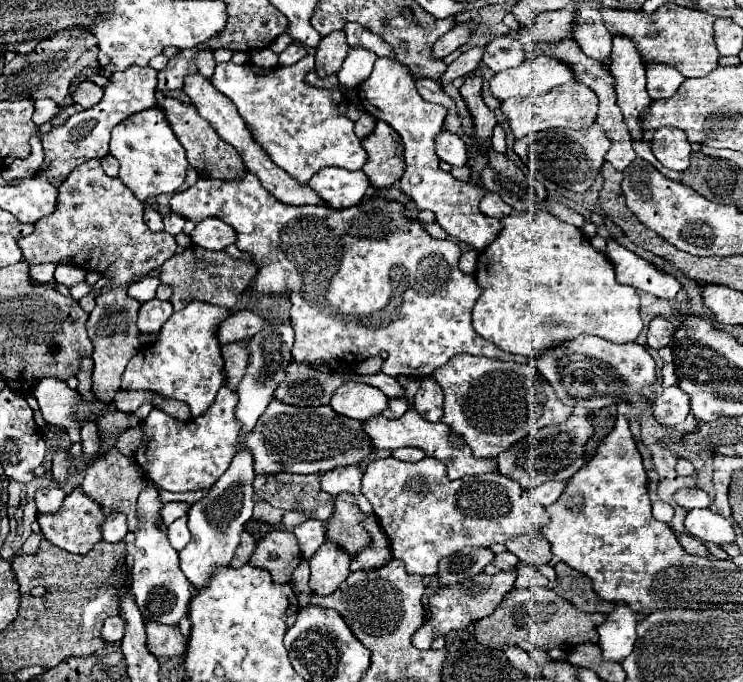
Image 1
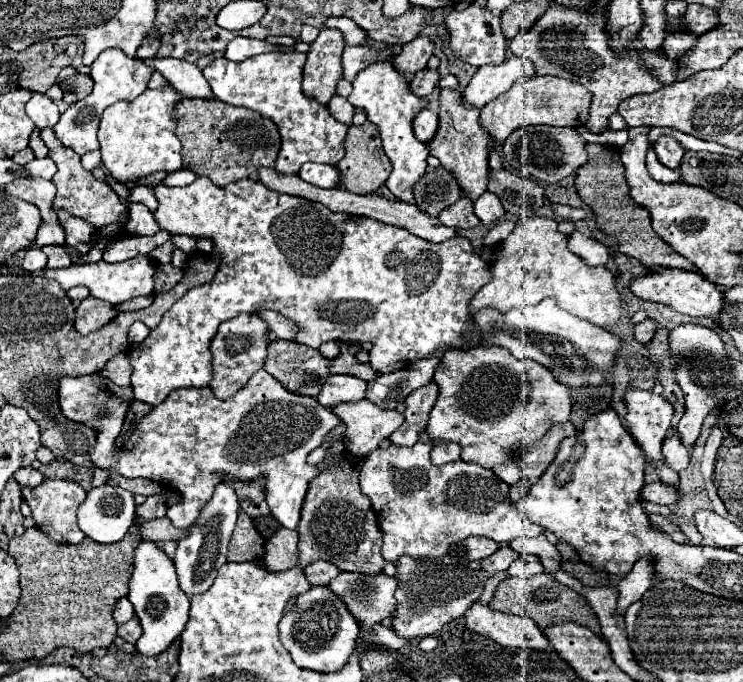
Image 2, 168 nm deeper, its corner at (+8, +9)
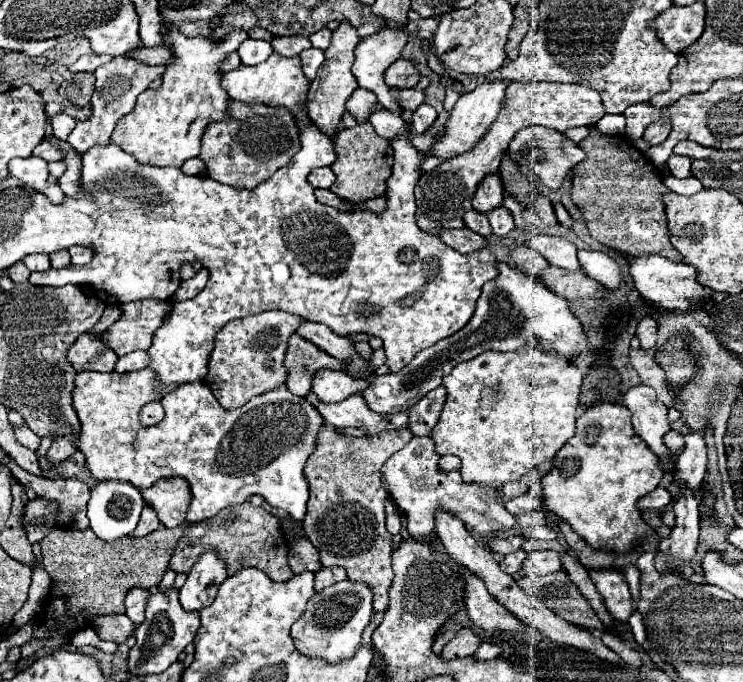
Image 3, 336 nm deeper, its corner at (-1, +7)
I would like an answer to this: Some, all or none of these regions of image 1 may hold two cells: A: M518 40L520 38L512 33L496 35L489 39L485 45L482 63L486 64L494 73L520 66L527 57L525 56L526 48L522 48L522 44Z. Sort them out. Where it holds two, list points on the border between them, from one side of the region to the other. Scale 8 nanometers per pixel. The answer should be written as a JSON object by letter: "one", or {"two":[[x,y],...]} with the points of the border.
{"A":"one"}

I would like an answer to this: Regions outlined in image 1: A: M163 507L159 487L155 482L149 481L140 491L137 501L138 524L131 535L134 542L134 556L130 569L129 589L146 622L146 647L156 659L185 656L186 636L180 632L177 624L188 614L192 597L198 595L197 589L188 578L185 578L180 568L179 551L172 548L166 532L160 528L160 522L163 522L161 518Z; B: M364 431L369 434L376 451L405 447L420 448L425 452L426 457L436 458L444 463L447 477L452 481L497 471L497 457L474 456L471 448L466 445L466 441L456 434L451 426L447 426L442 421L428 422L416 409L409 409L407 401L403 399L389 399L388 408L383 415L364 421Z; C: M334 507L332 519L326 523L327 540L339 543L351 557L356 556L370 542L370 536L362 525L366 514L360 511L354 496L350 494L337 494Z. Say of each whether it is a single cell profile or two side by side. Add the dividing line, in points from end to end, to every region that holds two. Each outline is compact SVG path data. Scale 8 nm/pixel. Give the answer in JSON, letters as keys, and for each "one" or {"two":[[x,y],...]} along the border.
{"A":{"two":[[146,622],[152,620],[176,625]]},"B":{"two":[[409,409],[397,418],[389,418],[383,415]]},"C":"one"}

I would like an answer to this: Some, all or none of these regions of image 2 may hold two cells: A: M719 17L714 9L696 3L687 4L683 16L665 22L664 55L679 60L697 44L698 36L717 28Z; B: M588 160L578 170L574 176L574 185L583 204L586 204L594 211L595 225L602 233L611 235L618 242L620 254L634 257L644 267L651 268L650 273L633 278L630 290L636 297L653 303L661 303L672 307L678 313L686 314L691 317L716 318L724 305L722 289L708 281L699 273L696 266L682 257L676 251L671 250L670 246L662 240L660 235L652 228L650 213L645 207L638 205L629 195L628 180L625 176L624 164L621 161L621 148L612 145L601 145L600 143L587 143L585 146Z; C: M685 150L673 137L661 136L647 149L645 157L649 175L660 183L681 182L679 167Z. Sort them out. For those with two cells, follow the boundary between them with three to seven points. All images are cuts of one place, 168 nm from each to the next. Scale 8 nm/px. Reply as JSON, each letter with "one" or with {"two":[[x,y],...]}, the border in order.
{"A":{"two":[[665,32],[669,30],[686,31],[699,35]]},"B":{"two":[[651,269],[653,267],[674,267],[683,270],[696,270]]},"C":{"two":[[653,145],[657,158],[665,166],[678,169]]}}

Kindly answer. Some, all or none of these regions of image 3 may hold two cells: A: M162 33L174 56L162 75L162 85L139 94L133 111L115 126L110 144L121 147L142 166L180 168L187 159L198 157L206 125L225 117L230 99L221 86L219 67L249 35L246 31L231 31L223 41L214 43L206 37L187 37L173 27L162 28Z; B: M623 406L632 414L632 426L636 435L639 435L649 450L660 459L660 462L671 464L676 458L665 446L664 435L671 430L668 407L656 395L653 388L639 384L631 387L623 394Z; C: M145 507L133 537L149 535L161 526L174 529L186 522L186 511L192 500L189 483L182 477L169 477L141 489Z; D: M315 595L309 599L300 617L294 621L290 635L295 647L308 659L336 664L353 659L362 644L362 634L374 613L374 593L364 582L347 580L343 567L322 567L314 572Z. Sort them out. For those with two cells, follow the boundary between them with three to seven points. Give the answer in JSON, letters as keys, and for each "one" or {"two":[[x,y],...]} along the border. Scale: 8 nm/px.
{"A":"one","B":"one","C":{"two":[[146,504],[155,511],[162,525]]},"D":{"two":[[346,580],[338,580],[316,591]]}}

